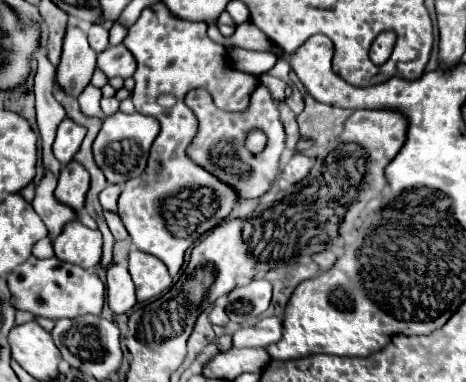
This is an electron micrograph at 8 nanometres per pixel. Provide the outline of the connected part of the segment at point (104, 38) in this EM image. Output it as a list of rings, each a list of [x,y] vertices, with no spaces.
[[[90,26],[88,42],[96,52],[106,50],[108,48],[108,30],[104,30],[102,26]]]

